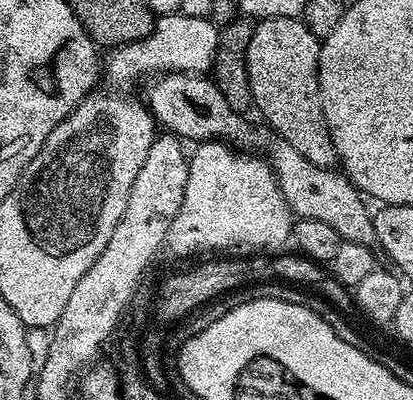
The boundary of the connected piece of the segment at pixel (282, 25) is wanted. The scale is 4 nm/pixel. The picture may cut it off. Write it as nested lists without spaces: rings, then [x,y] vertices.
[[[262,18],[251,32],[251,44],[247,44],[247,80],[251,88],[251,96],[256,113],[261,113],[264,125],[272,133],[278,134],[295,152],[307,156],[311,164],[328,166],[338,165],[335,144],[331,140],[331,132],[323,116],[323,104],[319,92],[319,56],[321,42],[305,26],[301,18]]]

